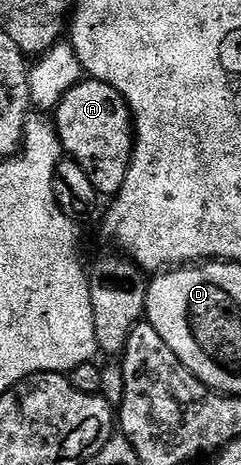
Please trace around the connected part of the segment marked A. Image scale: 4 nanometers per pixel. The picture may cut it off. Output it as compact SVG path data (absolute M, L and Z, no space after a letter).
M82 80L63 96L55 111L55 125L62 151L87 172L98 195L117 195L127 180L135 141L133 114L122 94L106 82Z

